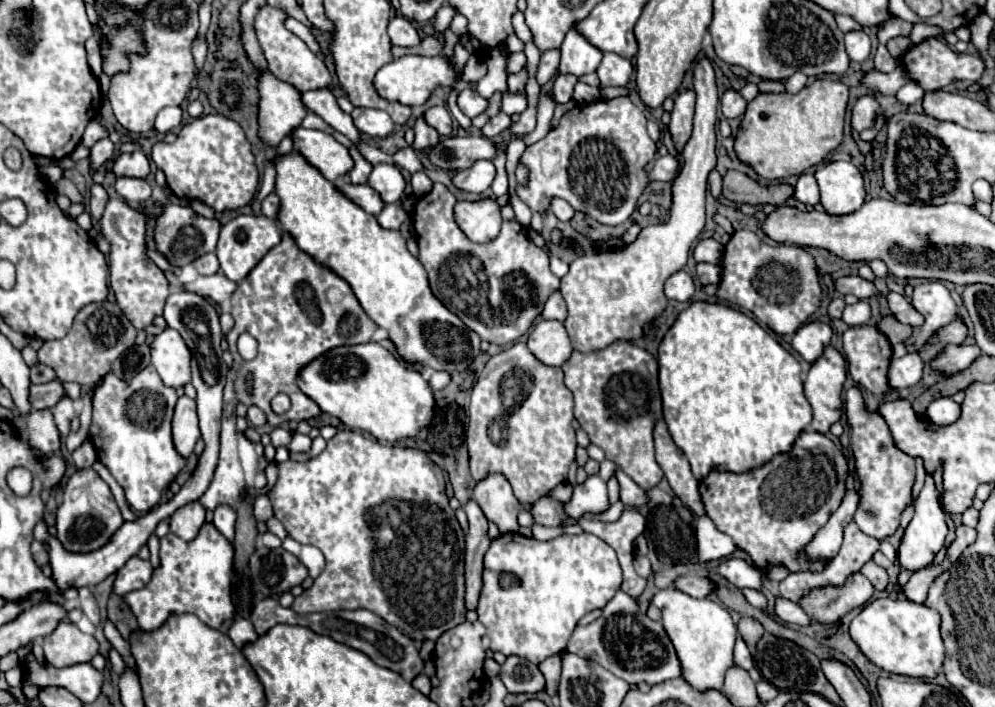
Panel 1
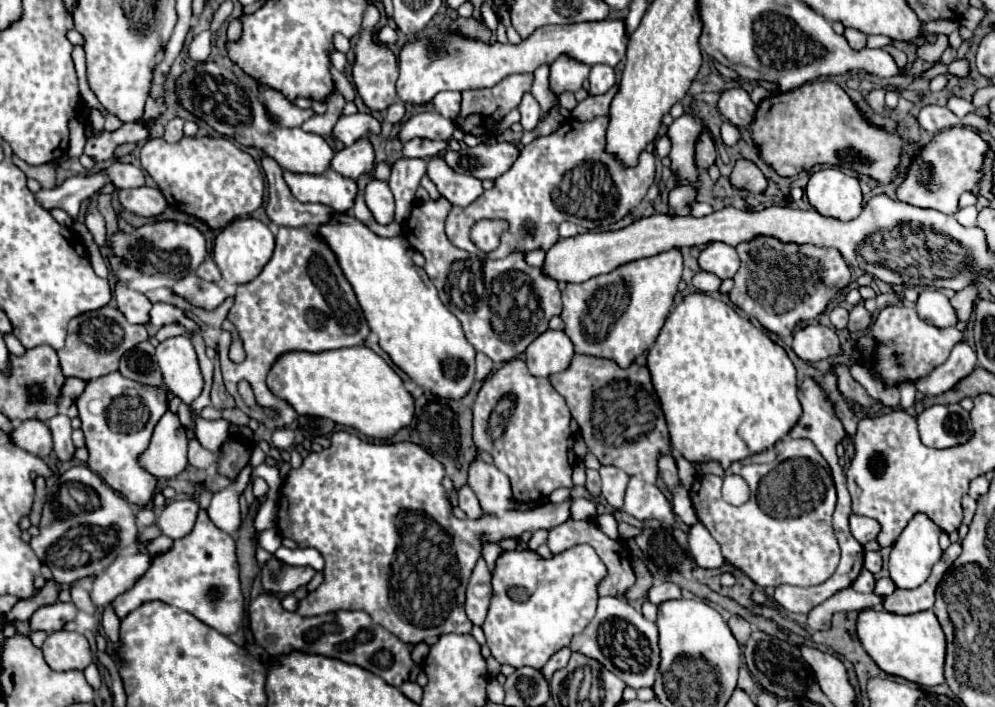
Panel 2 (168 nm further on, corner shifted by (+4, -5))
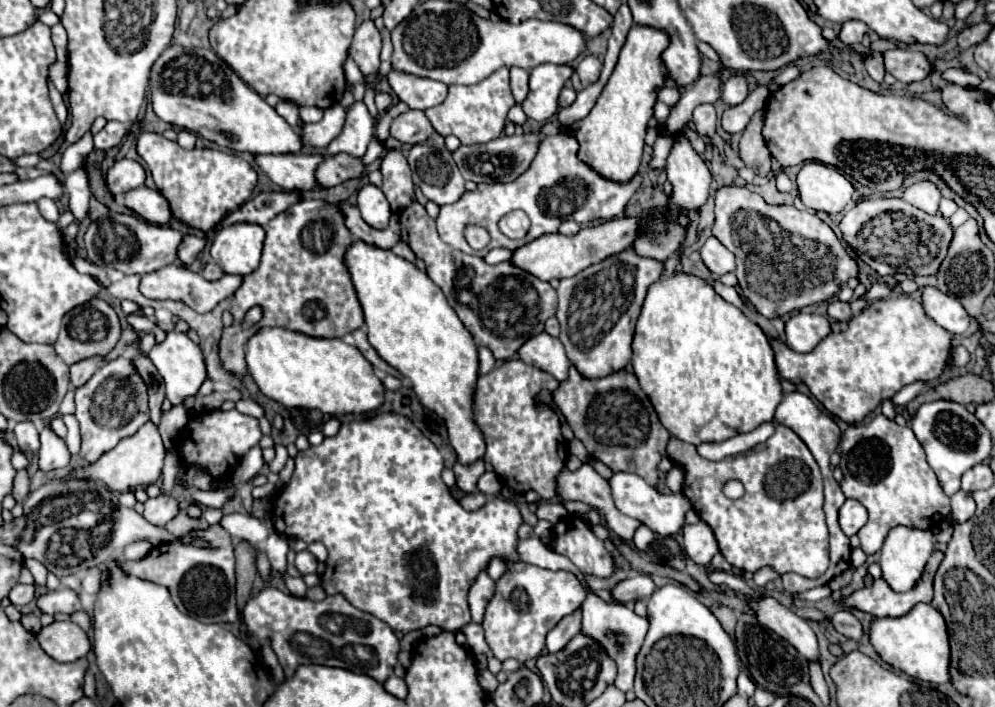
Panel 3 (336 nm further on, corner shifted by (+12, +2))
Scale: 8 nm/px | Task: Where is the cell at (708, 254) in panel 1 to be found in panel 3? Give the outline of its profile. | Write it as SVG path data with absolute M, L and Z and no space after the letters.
M711 236L703 248L701 248L701 258L705 262L705 266L717 274L717 276L723 276L727 272L733 272L735 270L735 256L715 238Z

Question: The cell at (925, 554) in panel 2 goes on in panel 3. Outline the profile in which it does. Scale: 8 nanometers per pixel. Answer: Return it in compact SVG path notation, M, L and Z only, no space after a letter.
M897 526L893 528L887 538L885 544L881 548L881 570L883 570L883 580L895 590L895 592L907 592L915 586L915 582L921 578L923 568L929 560L929 556L933 554L935 546L933 546L933 534L929 530L917 530L917 528L905 528L905 526Z

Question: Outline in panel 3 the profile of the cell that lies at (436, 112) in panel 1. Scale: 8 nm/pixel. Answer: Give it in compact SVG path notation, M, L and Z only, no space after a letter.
M409 110L397 116L391 124L391 136L401 144L421 144L433 134L433 126L423 110Z

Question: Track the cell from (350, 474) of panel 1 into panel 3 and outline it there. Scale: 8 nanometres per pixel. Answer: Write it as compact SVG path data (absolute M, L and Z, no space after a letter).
M385 412L385 414L377 414L377 416L373 416L373 418L363 418L363 420L353 420L353 430L347 426L347 424L343 424L341 426L341 430L339 430L339 434L337 436L333 436L333 438L325 438L319 446L309 446L305 452L299 452L297 454L297 458L295 458L295 472L293 472L293 478L291 478L291 482L287 484L287 488L283 488L281 492L279 492L279 496L277 496L277 500L275 500L275 508L273 508L273 512L271 512L271 520L273 520L273 526L275 526L275 530L279 532L279 534L283 534L283 536L287 536L287 538L299 538L299 540L305 540L305 542L323 542L325 546L327 546L327 550L329 550L329 560L327 560L327 566L329 566L329 570L325 570L325 574L323 574L323 580L321 580L321 586L325 588L325 592L327 594L343 594L355 608L359 608L359 610L363 610L363 612L369 612L369 614L373 614L373 616L377 616L379 620L383 620L385 624L389 624L393 630L399 630L399 632L411 632L411 630L421 630L421 628L425 628L425 626L429 626L429 624L435 624L435 626L441 626L441 628L445 628L445 630L451 630L451 632L457 632L461 626L465 626L465 624L469 624L471 622L471 612L469 612L469 602L467 602L467 594L469 594L469 588L471 588L471 584L475 582L475 578L477 578L477 574L481 572L481 570L485 570L487 566L489 566L489 560L491 558L499 558L499 560L505 560L505 562L519 562L519 554L517 554L517 528L521 526L521 512L519 512L519 508L511 502L511 500L505 500L505 498L491 498L481 510L475 510L475 512L467 512L467 510L463 510L461 508L461 504L451 496L451 492L449 492L449 488L443 484L443 480L441 480L441 470L443 470L443 456L441 456L441 452L437 450L437 446L409 420L409 418L405 418L405 416L401 416L401 414L397 414L397 412Z

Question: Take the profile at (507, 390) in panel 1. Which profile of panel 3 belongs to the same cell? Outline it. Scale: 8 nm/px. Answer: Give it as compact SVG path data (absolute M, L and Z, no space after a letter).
M505 360L501 366L491 370L485 376L479 376L477 382L477 396L475 396L475 422L485 434L487 442L487 452L483 456L485 462L489 462L495 472L505 480L513 492L525 494L529 490L535 490L545 502L555 502L555 492L553 492L553 476L561 472L567 460L567 448L565 448L565 438L561 436L561 426L557 414L537 402L537 392L539 390L557 390L559 382L549 376L547 372L541 372L539 368L533 368L521 360Z

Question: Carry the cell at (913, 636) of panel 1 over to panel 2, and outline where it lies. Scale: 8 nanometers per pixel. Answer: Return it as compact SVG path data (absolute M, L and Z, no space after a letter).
M865 609L857 617L857 637L867 655L889 675L903 677L923 687L941 685L945 661L945 635L933 611L897 615L889 611Z

